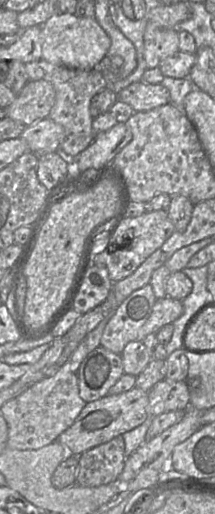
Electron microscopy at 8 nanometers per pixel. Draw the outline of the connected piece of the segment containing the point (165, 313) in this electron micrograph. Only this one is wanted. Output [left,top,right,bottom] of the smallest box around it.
[137,297,183,341]

